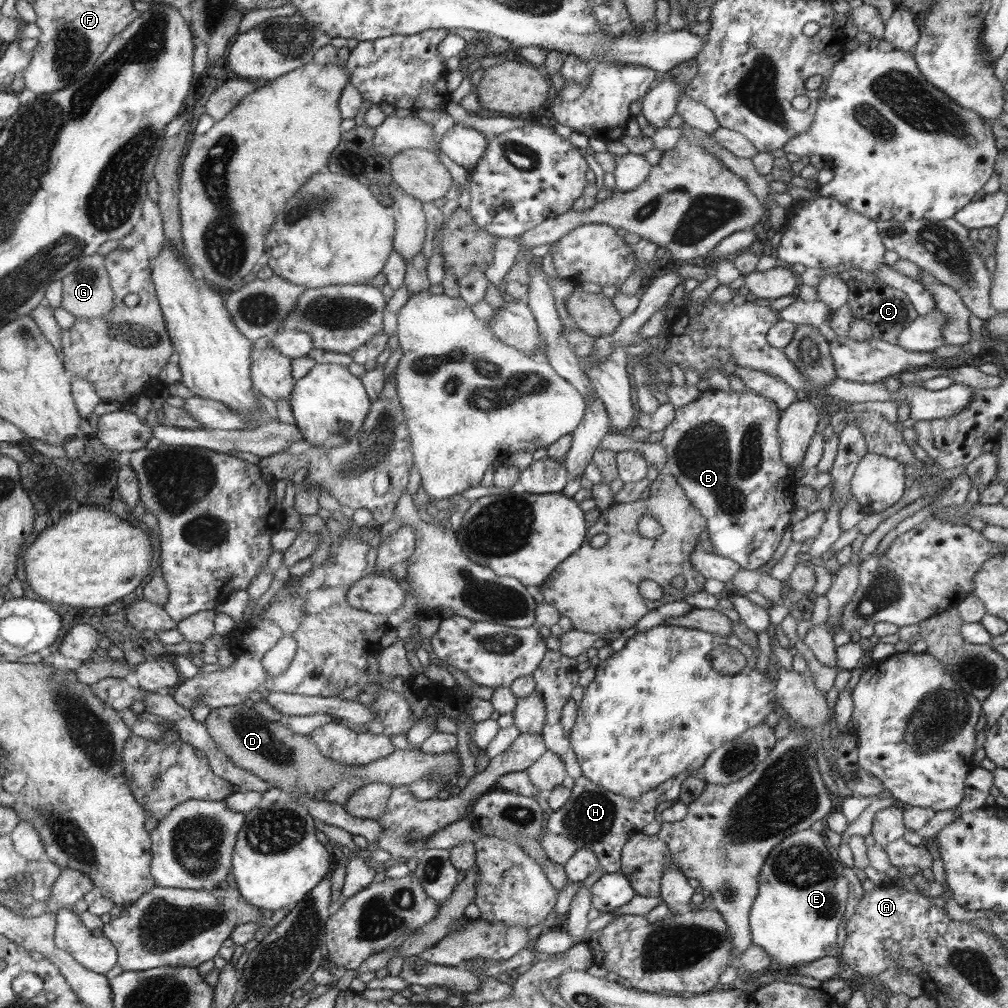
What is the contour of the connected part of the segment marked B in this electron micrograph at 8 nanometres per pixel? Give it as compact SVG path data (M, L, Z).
M703 384L703 386L701 386L700 396L687 406L678 408L674 420L672 420L672 423L662 432L664 436L660 444L664 446L667 457L665 472L676 477L678 484L685 490L686 496L692 502L692 505L702 514L703 518L706 518L709 539L713 544L714 553L733 560L740 566L740 569L756 570L760 568L760 566L764 566L764 564L774 556L774 552L776 552L776 548L778 548L782 535L786 528L791 525L791 517L795 510L795 504L792 498L796 485L794 470L791 469L783 461L782 456L780 456L780 440L778 440L777 432L780 416L781 412L778 411L778 405L776 405L776 403L771 402L770 399L766 399L749 389L746 390L746 392L732 390L723 392L714 390Z

